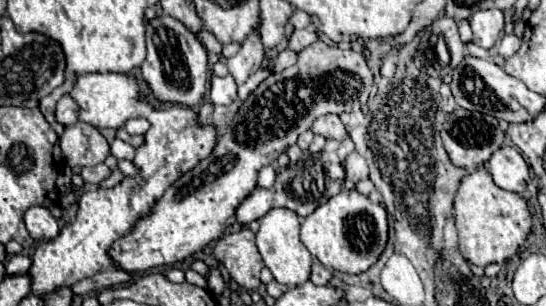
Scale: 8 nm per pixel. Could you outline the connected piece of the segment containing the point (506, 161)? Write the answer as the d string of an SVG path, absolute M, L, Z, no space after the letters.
M509 146L499 148L491 156L487 170L491 172L495 184L503 190L509 190L509 192L521 194L529 182L527 162L523 160L523 156L515 148L509 148Z

